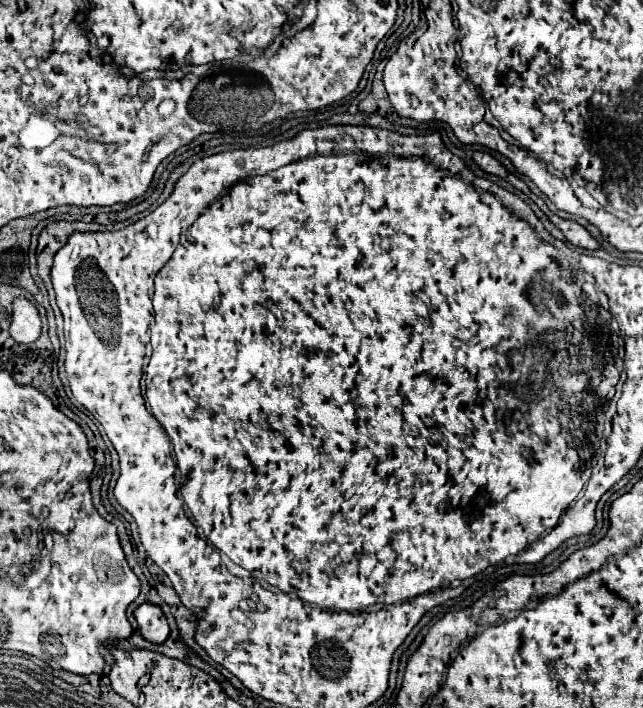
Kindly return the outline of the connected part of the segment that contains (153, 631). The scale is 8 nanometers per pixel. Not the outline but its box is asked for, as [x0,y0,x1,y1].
[134,604,168,644]

